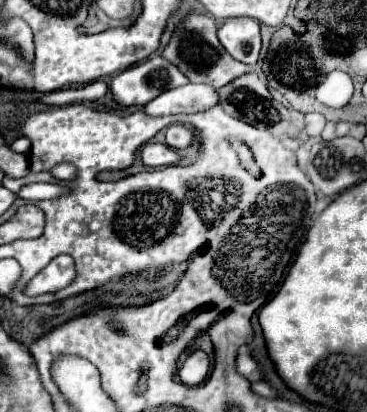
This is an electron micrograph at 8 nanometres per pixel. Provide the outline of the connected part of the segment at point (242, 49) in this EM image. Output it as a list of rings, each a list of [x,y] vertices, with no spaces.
[[[235,17],[221,23],[217,37],[225,51],[241,63],[255,65],[261,49],[259,23],[247,17]]]

